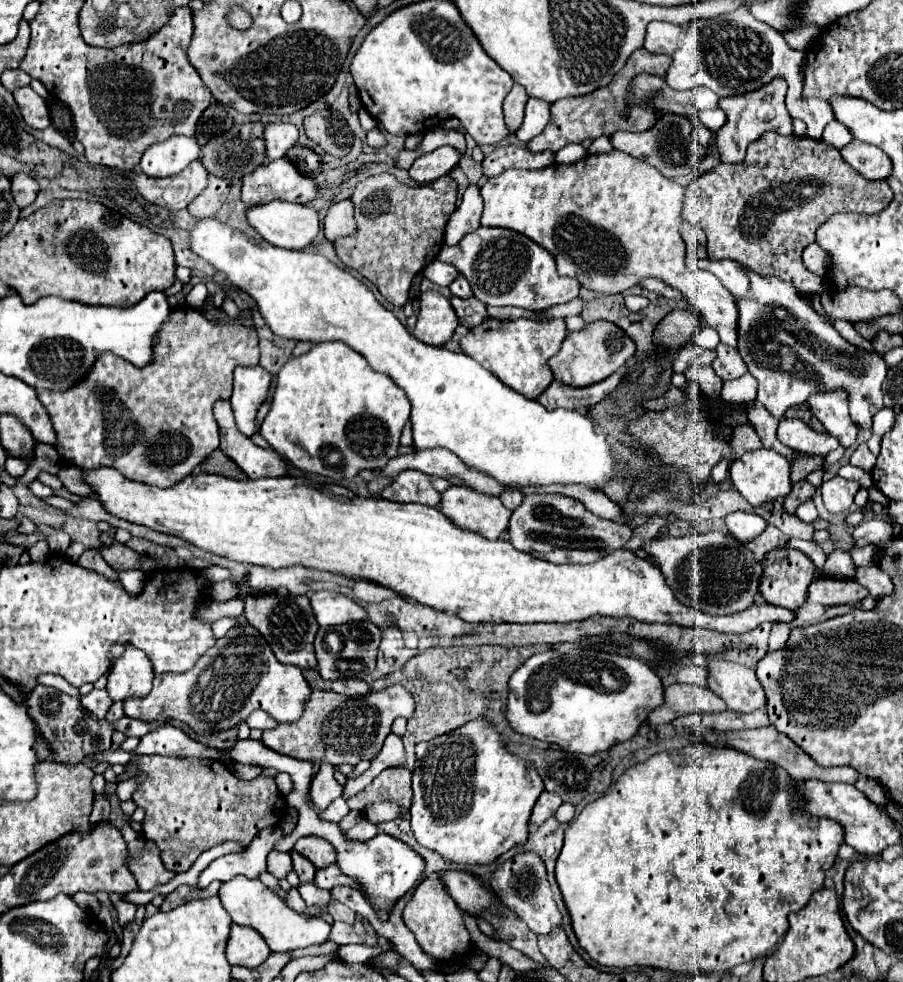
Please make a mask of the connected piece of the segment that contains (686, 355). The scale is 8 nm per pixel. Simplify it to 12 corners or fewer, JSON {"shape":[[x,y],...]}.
{"shape":[[693,344],[677,352],[673,372],[687,374],[693,364],[711,364],[715,350]]}

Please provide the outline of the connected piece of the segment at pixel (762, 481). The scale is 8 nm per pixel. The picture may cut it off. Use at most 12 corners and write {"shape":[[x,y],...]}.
{"shape":[[743,452],[729,478],[751,506],[791,490],[789,460]]}

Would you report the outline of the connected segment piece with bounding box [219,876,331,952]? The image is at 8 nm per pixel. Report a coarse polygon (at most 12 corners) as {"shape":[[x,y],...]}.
{"shape":[[235,876],[219,898],[271,952],[323,944],[331,926],[291,910],[261,880]]}

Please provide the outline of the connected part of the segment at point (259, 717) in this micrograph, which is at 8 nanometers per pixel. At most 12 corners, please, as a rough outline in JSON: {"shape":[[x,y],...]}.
{"shape":[[263,710],[251,712],[249,728],[275,728],[277,722]]}

